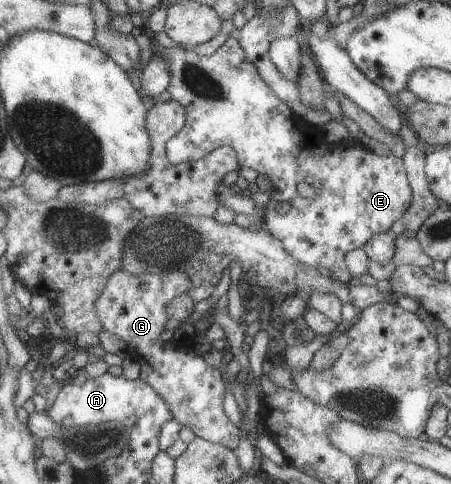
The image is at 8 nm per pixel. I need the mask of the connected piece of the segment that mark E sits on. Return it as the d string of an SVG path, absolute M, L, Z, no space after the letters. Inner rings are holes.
M232 37L224 40L222 46L210 56L200 56L196 51L178 46L163 48L161 55L167 61L170 72L170 83L166 91L185 114L185 124L165 143L168 163L174 165L197 161L213 149L228 146L236 154L239 167L251 168L258 174L264 174L272 182L270 200L263 208L264 229L281 243L284 251L296 263L316 270L328 269L331 278L337 282L352 283L344 256L349 251L362 249L373 235L389 232L392 224L403 218L411 202L412 194L403 160L393 155L376 156L366 146L353 140L344 144L326 142L320 130L304 126L298 117L294 118L296 115L293 111L259 78L257 69ZM306 176L314 178L320 185L318 194L313 198L302 198L296 190L296 185ZM278 202L287 202L290 210L285 214L278 214L275 210Z

